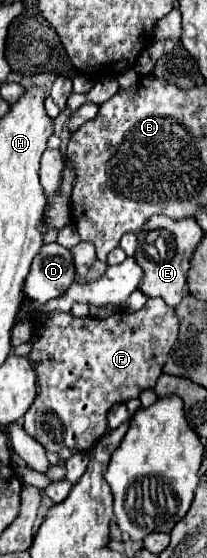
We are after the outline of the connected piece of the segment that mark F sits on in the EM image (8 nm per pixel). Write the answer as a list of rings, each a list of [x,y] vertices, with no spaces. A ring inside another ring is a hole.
[[[154,297],[154,299],[148,299],[148,303],[136,311],[136,313],[128,313],[128,311],[118,311],[106,319],[96,319],[96,317],[84,317],[84,319],[78,319],[78,317],[72,317],[70,313],[54,313],[46,319],[44,327],[38,329],[38,339],[30,351],[30,361],[34,365],[34,371],[36,371],[36,377],[38,377],[38,395],[36,395],[36,401],[32,403],[32,407],[26,411],[24,415],[24,429],[30,437],[34,437],[46,451],[60,451],[62,447],[68,447],[68,449],[74,449],[74,451],[90,451],[94,447],[94,443],[98,441],[98,437],[102,437],[106,431],[108,431],[108,411],[112,405],[116,403],[124,403],[132,397],[140,397],[140,393],[144,389],[152,389],[158,381],[158,377],[162,375],[162,367],[164,363],[168,361],[168,353],[172,351],[176,339],[178,339],[178,333],[180,333],[180,321],[178,321],[178,315],[172,307],[168,307],[162,297]]]

